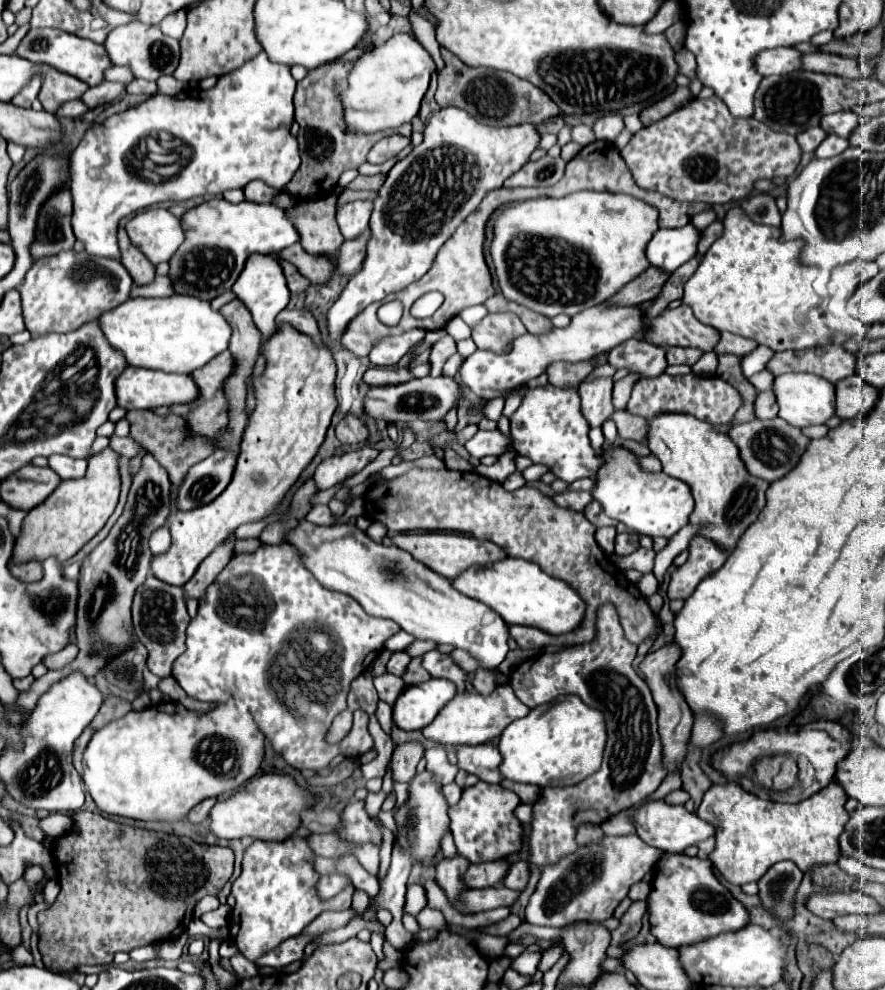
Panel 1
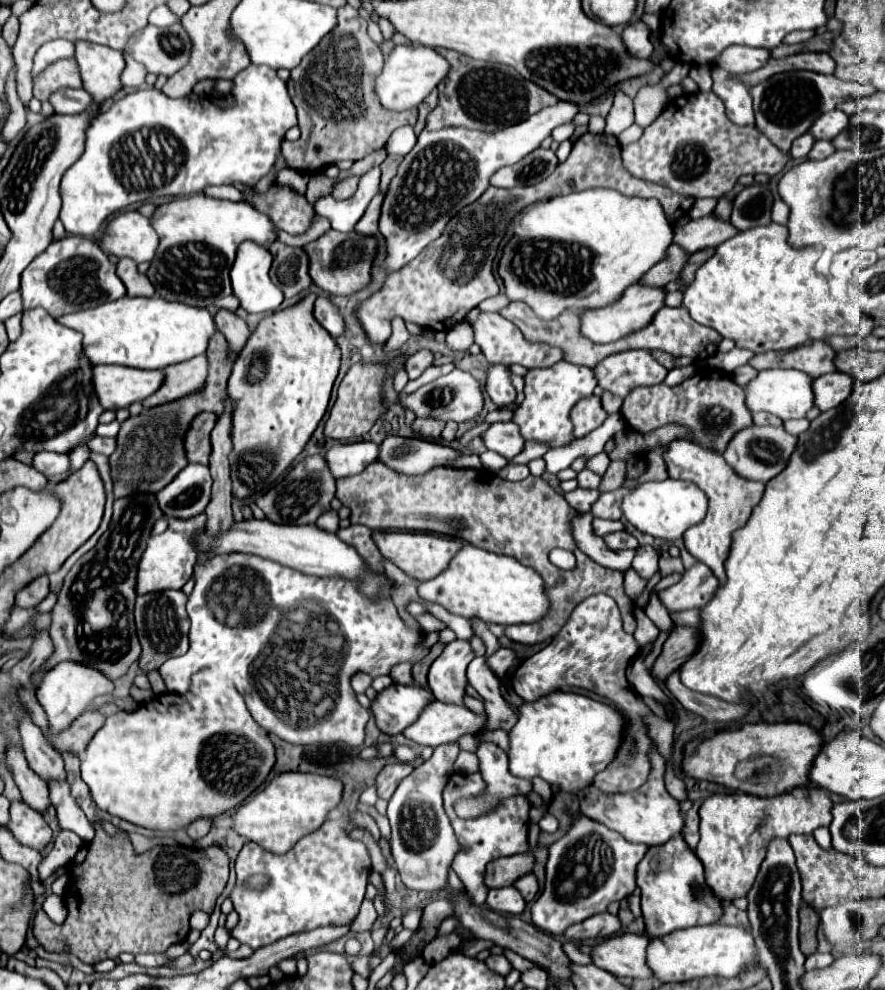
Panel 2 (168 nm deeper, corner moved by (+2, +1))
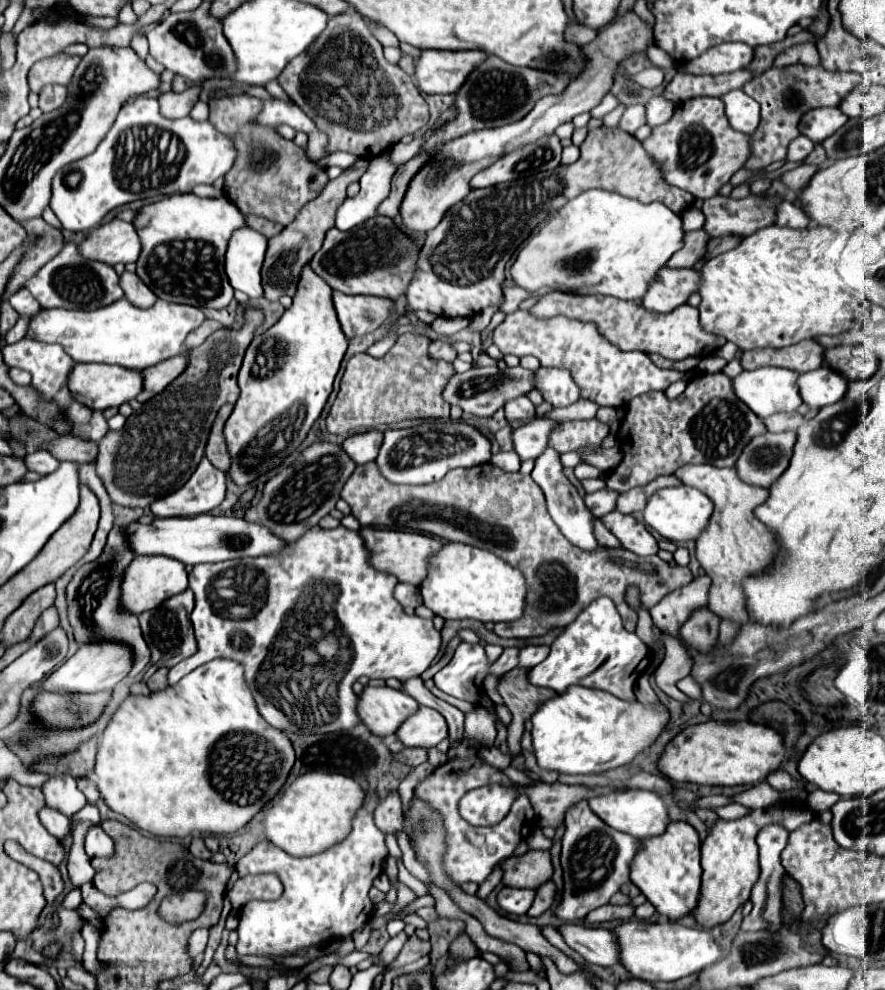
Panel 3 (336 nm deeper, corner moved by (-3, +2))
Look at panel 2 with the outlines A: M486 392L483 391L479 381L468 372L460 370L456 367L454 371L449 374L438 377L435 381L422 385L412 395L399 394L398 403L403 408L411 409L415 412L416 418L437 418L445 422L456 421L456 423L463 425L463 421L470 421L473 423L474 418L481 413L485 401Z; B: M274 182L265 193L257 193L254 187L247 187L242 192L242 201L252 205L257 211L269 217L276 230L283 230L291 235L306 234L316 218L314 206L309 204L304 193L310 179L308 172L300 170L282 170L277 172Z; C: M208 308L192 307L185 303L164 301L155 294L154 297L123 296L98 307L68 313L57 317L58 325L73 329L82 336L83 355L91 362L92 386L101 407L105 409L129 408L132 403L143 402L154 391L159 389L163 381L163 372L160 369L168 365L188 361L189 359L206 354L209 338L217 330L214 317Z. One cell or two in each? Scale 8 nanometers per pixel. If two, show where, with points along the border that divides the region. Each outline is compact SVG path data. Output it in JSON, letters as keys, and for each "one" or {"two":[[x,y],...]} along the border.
{"A":"one","B":{"two":[[273,182],[290,186],[303,195]]},"C":{"two":[[92,366],[94,364],[111,363],[141,369],[159,370]]}}

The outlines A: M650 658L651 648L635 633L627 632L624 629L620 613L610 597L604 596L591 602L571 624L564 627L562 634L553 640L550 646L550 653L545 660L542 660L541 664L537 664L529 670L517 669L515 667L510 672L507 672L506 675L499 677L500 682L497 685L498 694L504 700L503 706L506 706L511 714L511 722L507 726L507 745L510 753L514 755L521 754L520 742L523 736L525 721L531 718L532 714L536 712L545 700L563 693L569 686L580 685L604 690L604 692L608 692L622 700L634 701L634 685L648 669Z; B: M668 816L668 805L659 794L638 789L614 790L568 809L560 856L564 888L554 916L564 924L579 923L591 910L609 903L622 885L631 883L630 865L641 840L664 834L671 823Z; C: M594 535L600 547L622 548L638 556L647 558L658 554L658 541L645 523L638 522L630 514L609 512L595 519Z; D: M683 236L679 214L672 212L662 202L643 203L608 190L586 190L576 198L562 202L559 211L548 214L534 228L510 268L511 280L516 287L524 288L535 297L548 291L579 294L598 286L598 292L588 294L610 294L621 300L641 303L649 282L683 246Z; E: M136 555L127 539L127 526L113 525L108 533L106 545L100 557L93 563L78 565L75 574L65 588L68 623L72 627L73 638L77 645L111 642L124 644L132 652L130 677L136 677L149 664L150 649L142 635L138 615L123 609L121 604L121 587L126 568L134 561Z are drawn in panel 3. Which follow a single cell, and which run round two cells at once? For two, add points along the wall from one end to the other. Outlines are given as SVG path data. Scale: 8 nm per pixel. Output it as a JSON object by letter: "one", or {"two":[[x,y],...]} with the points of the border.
{"A":{"two":[[529,670],[526,678],[530,683],[539,687],[549,687],[557,693]]},"B":{"two":[[586,802],[611,827],[624,831],[640,841]]},"C":{"two":[[599,519],[611,533],[623,546]]},"D":"one","E":"one"}

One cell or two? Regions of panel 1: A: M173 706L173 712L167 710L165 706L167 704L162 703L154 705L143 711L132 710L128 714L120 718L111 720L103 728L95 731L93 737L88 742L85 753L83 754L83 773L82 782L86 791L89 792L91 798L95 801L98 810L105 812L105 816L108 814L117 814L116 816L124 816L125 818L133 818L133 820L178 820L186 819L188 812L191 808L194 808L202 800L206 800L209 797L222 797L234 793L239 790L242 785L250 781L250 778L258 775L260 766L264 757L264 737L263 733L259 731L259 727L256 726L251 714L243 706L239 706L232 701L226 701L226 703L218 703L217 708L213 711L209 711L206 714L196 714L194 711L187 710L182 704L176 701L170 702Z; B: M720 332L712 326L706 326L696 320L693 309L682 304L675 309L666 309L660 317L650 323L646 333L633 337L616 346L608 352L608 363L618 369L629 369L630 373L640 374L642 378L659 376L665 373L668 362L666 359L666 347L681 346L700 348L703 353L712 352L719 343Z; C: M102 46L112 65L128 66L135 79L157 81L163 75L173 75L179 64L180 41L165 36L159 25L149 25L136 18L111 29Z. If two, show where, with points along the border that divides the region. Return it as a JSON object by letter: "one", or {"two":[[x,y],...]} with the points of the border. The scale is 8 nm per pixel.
{"A":"one","B":{"two":[[641,336],[647,341],[665,347]]},"C":"one"}

